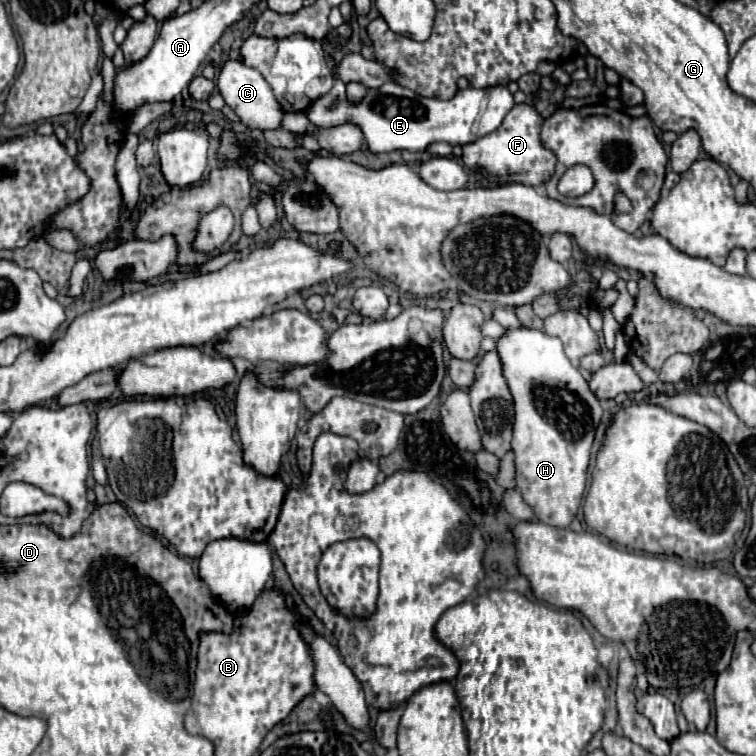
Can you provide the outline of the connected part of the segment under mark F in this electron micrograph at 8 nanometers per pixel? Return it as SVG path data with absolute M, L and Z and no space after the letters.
M530 102L516 104L504 118L502 126L494 130L492 134L478 138L472 144L464 146L462 162L466 168L482 168L490 176L508 176L508 174L526 174L528 186L540 186L554 174L556 168L556 156L550 152L542 140L540 140L540 128L544 118L536 112L536 108Z

